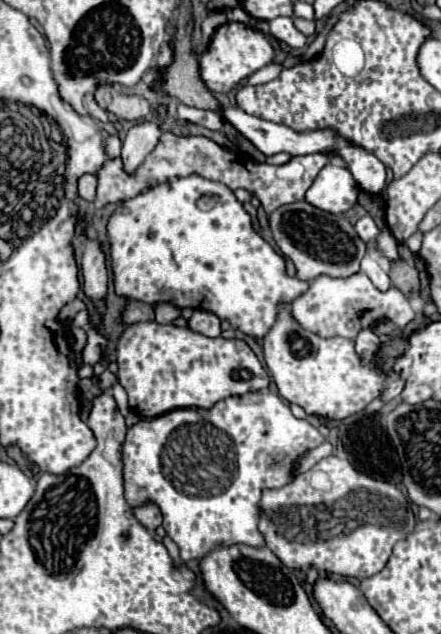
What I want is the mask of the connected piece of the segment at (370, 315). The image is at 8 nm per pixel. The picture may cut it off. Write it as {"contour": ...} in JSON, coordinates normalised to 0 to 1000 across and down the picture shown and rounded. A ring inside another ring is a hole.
{"contour":[[[807,431],[789,440],[757,440],[739,434],[717,437],[703,446],[703,456],[662,475],[658,491],[671,509],[726,532],[771,528],[785,535],[807,535],[816,519],[830,519],[866,503],[884,503],[902,516],[921,516],[939,503],[939,491],[916,462],[907,462],[893,450],[880,459],[862,459],[825,431]]]}

